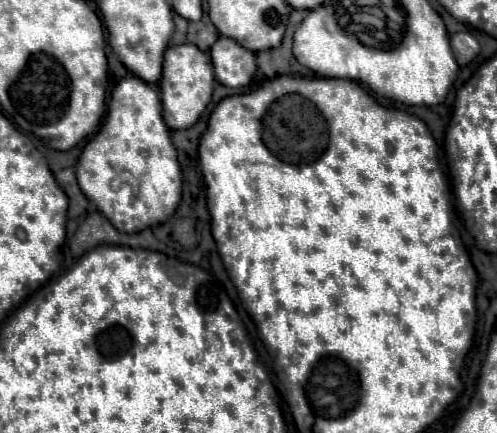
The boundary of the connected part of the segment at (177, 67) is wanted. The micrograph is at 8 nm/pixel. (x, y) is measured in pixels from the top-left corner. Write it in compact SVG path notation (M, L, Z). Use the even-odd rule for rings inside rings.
M184 43L168 47L164 53L164 69L160 79L160 93L162 93L162 117L170 129L188 129L192 127L206 105L212 99L214 87L214 73L212 61L208 53L202 53L196 45Z

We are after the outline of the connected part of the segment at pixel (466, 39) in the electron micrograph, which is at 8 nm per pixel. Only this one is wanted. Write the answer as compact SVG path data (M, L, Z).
M468 31L454 33L450 37L450 45L452 45L452 51L454 51L454 57L456 57L458 65L470 63L480 53L480 45L478 45L476 37L472 33L468 33Z

